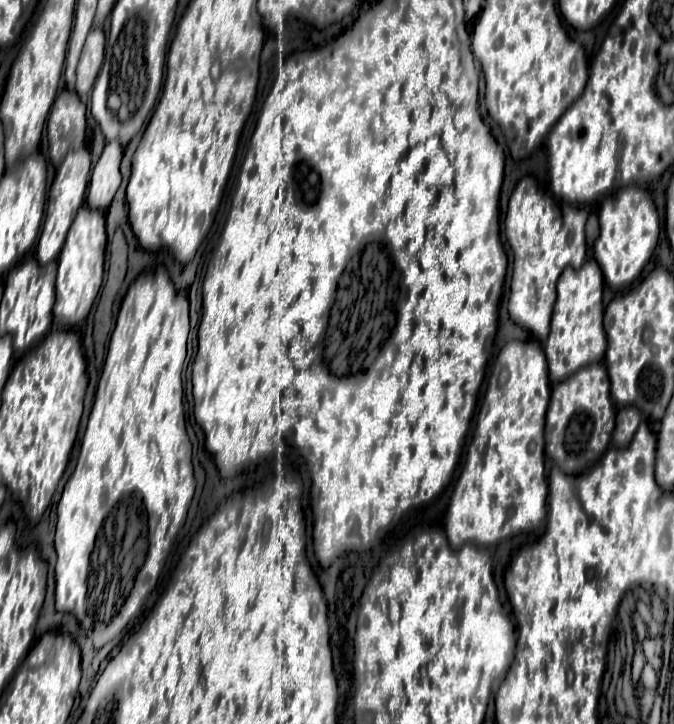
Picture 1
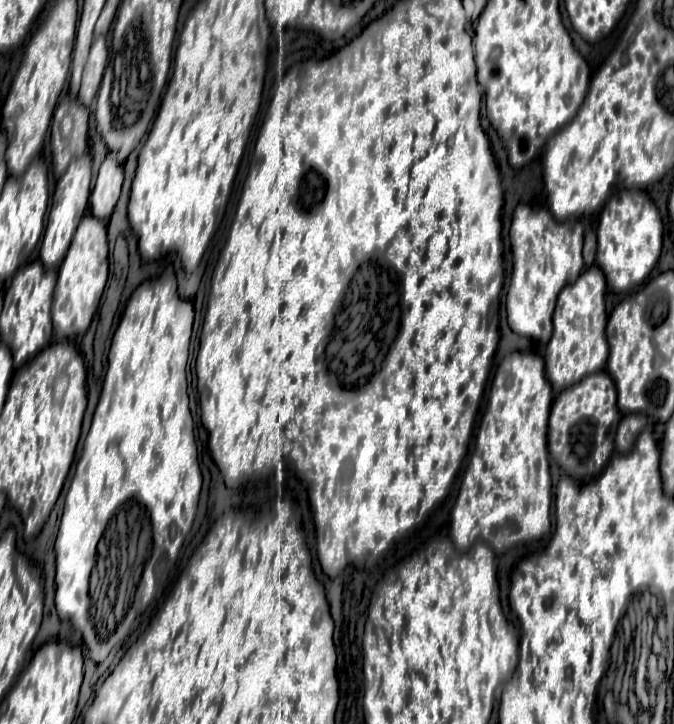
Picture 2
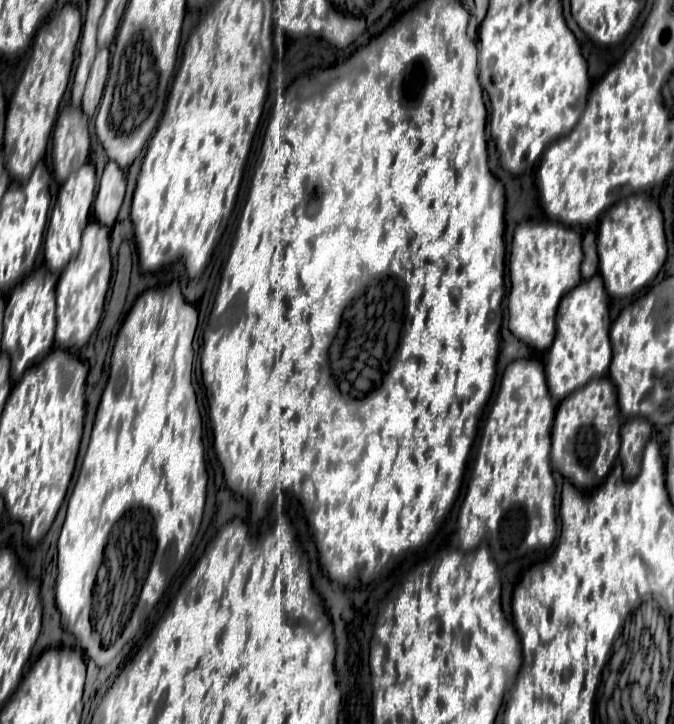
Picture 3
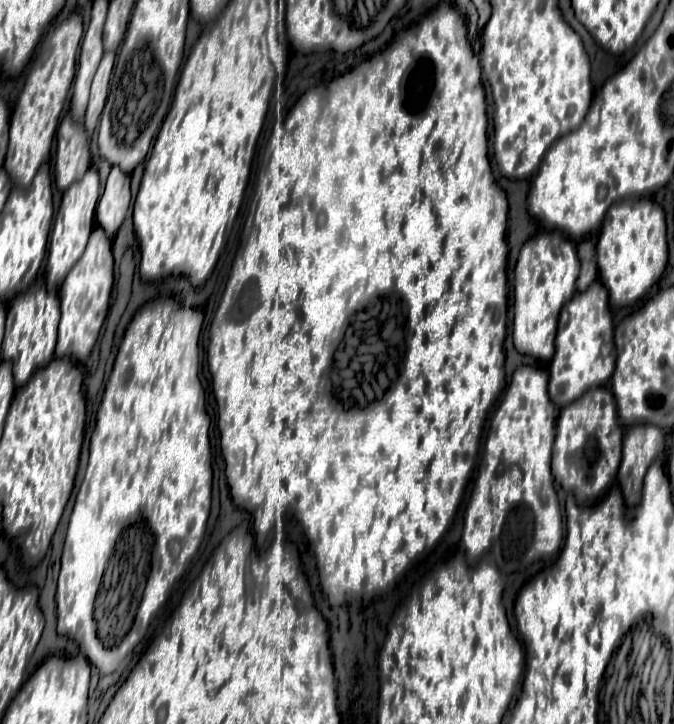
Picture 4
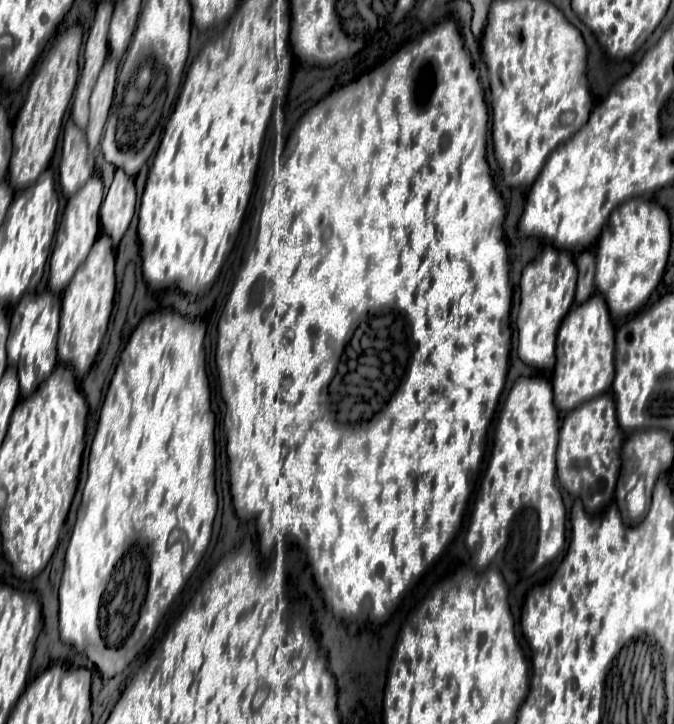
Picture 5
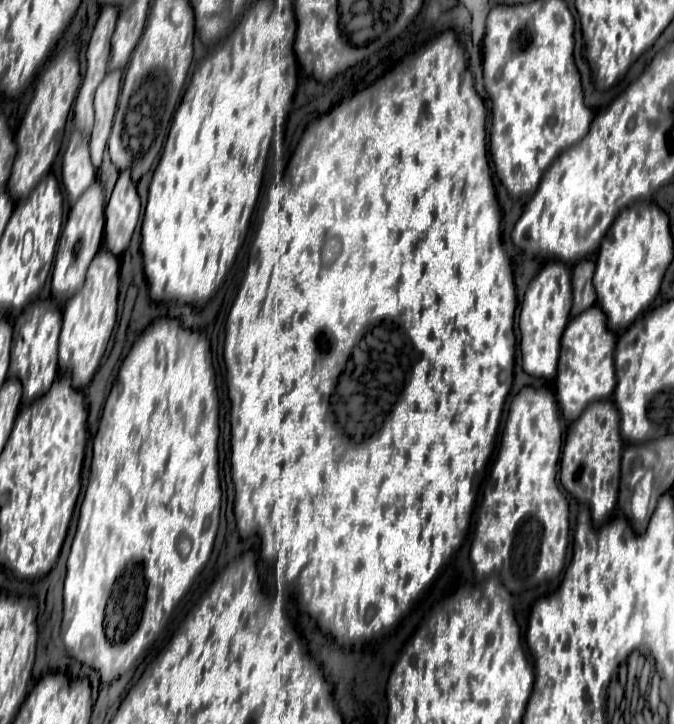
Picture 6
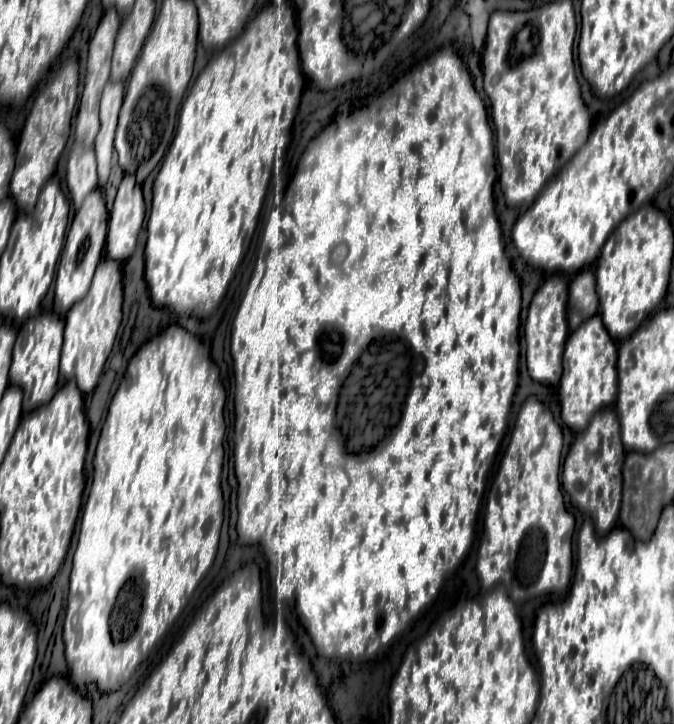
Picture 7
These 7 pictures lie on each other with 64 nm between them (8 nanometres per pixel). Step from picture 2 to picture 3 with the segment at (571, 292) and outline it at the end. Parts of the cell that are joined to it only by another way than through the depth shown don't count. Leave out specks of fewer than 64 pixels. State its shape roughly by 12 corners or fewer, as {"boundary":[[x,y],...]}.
{"boundary":[[600,274],[560,302],[544,364],[554,400],[608,374]]}

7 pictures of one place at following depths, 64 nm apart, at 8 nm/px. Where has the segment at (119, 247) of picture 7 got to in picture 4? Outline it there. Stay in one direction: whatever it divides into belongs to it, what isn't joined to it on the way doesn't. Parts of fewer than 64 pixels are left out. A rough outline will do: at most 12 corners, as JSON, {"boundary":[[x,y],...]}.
{"boundary":[[112,166],[96,206],[98,226],[114,238],[130,204],[130,178]]}

